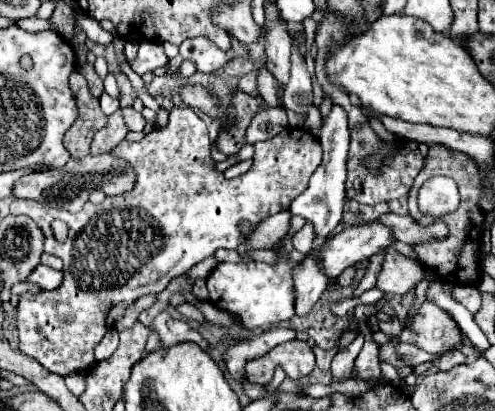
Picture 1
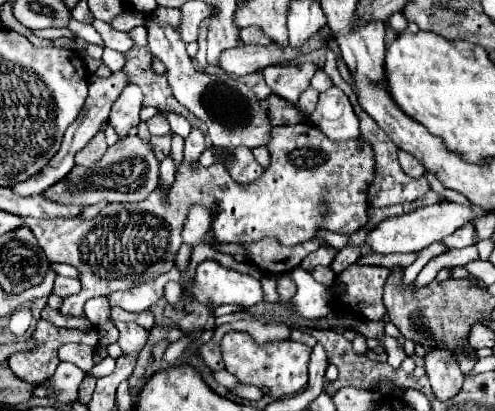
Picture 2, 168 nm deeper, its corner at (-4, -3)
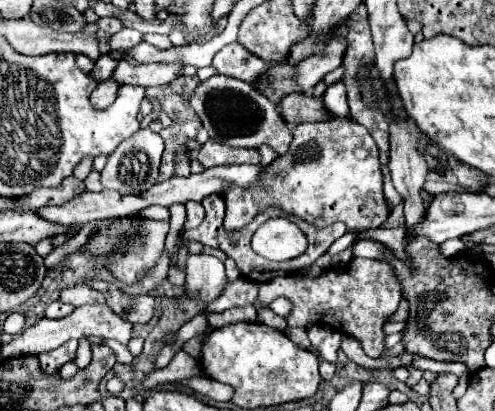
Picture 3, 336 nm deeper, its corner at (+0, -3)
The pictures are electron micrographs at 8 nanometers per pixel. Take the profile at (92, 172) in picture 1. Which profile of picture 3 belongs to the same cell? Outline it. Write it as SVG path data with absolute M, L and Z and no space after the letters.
M141 128L131 138L123 140L115 152L107 158L107 166L101 172L101 182L105 188L117 190L121 194L141 194L147 192L159 176L159 162L163 154L163 138L149 128Z

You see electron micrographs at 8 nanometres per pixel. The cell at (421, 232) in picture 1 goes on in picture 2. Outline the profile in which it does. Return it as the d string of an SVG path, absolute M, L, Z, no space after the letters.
M465 224L465 226L461 226L461 228L457 228L451 236L447 236L447 238L443 238L441 240L447 248L465 248L465 246L469 246L469 244L475 244L475 232L473 232L473 226L471 224Z

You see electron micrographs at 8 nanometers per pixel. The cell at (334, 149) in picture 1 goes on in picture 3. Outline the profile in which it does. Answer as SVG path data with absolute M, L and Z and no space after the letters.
M343 82L331 84L331 86L327 88L325 96L323 96L323 104L325 104L325 108L329 108L329 112L331 112L335 118L345 118L345 116L349 116L345 84L343 84Z

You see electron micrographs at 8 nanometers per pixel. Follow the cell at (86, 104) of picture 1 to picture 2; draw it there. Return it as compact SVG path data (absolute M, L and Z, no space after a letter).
M97 132L97 134L89 140L89 144L87 144L81 152L75 154L75 164L89 168L89 166L93 166L93 164L105 154L105 150L107 150L105 132Z

